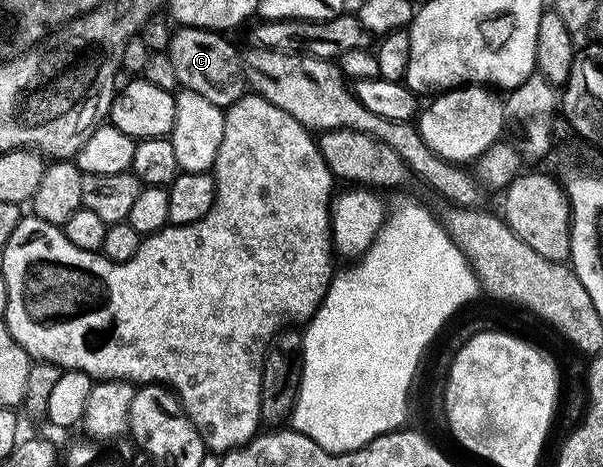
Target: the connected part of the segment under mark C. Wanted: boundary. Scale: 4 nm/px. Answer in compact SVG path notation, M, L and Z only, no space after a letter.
M182 26L176 31L168 54L175 64L182 91L203 96L203 100L211 100L211 104L222 108L234 106L240 98L246 97L250 84L245 75L245 60L231 39L224 33L203 28Z

